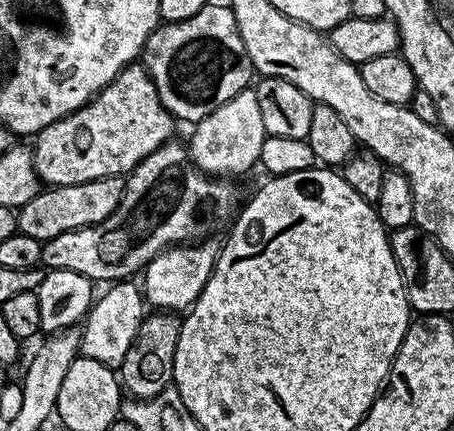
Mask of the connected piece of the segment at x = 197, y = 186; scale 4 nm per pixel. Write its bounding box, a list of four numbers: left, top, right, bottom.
[41,142,233,282]

